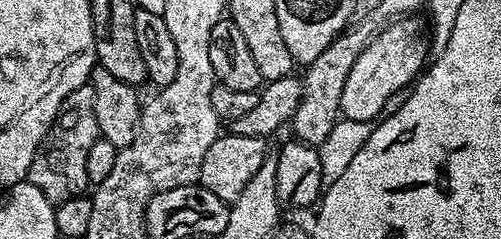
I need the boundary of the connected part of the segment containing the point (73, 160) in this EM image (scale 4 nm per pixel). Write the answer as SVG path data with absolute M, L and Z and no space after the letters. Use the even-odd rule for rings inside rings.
M92 84L79 87L63 99L57 118L49 129L49 136L45 138L36 159L29 168L28 181L47 199L54 203L66 201L72 197L80 197L90 188L87 175L87 155L98 139L97 120L93 106Z

